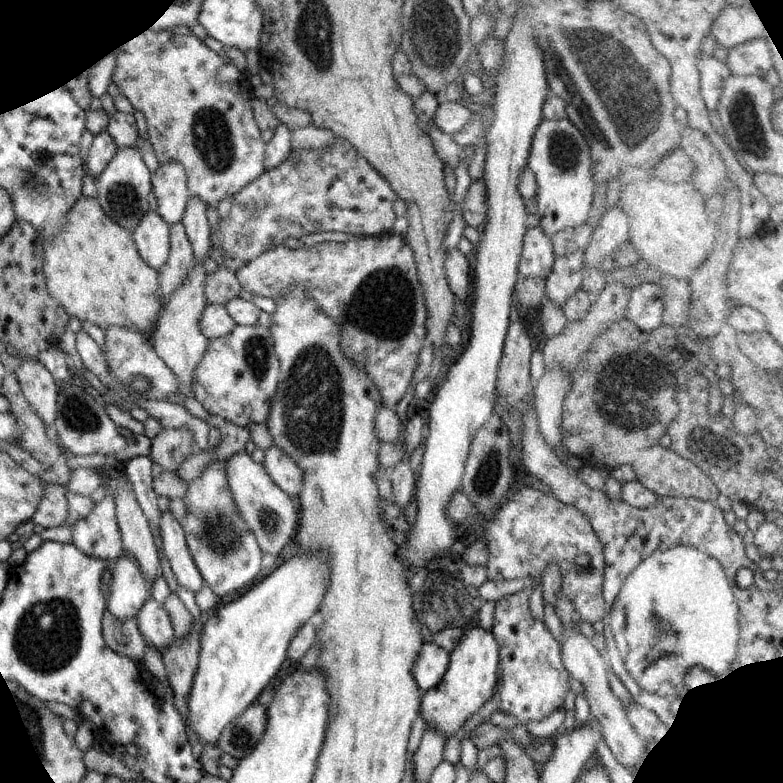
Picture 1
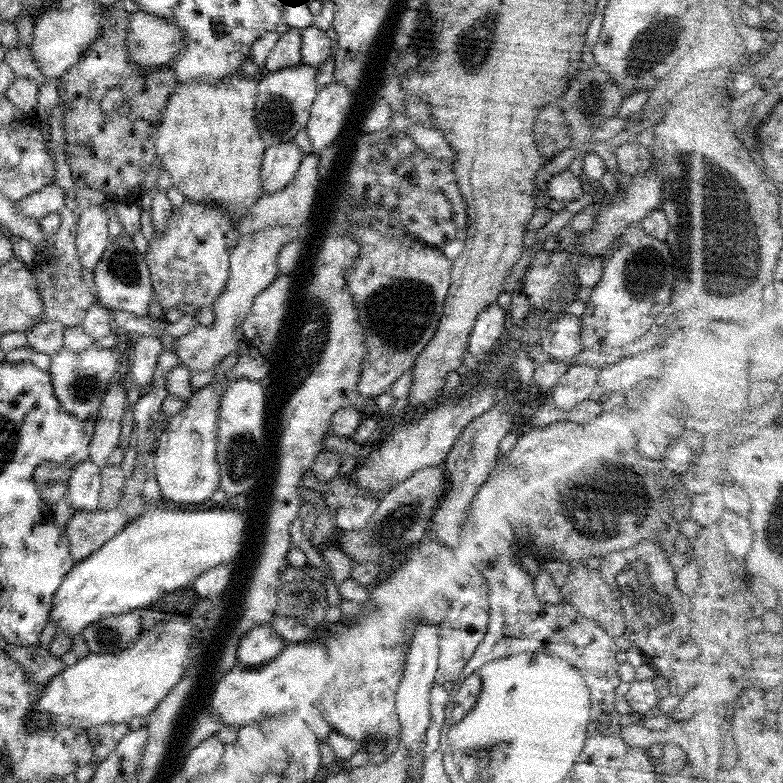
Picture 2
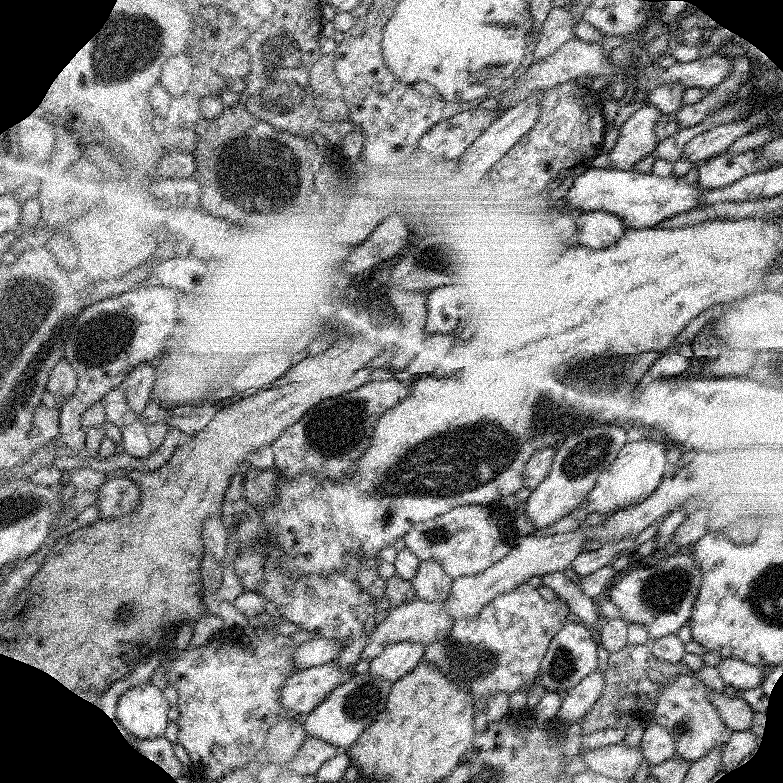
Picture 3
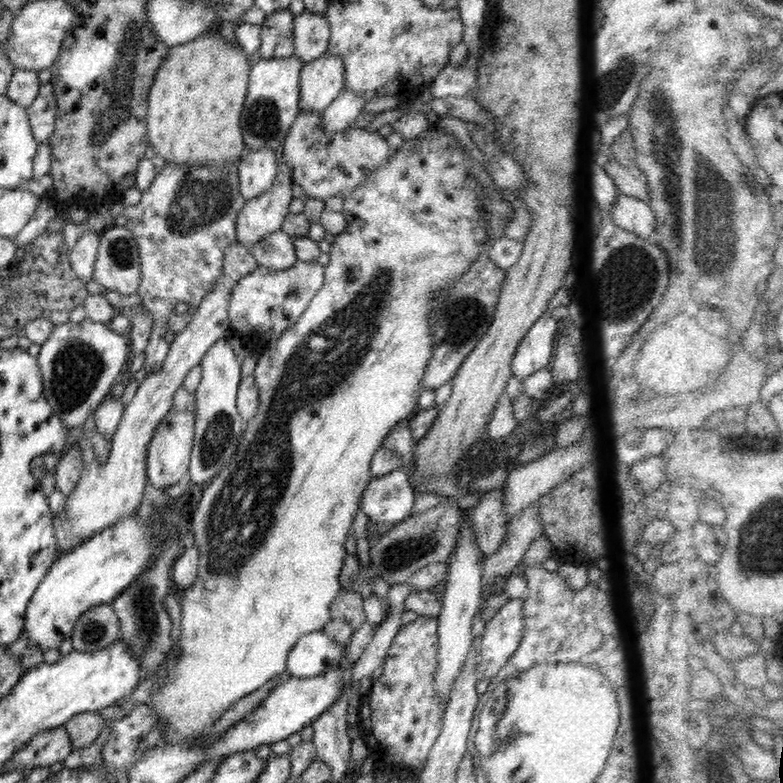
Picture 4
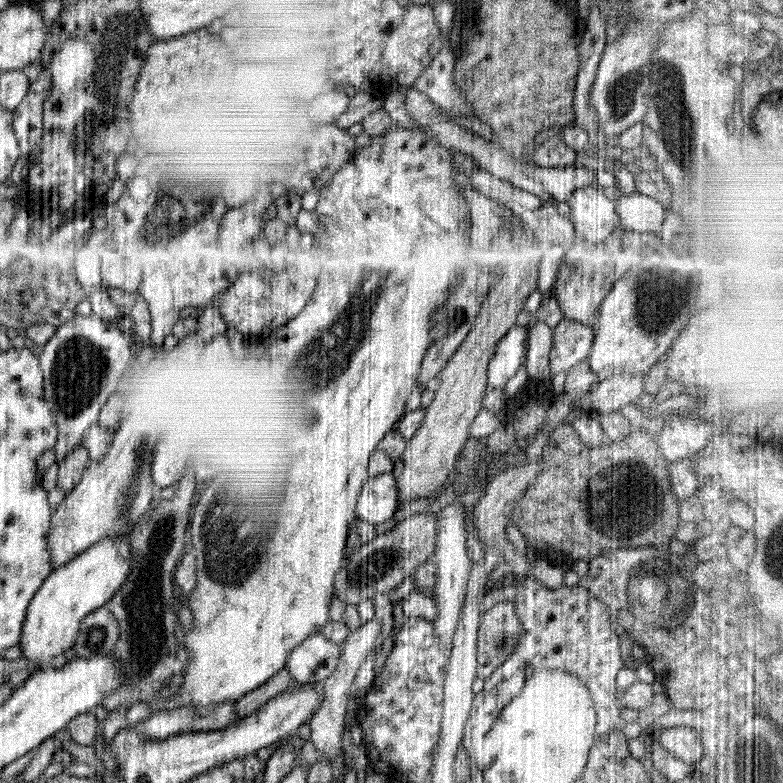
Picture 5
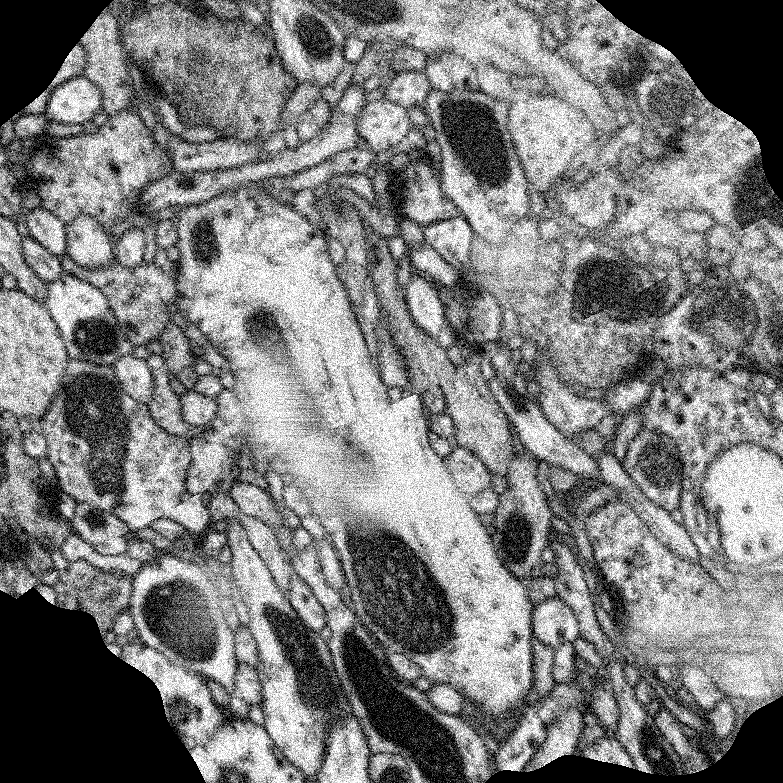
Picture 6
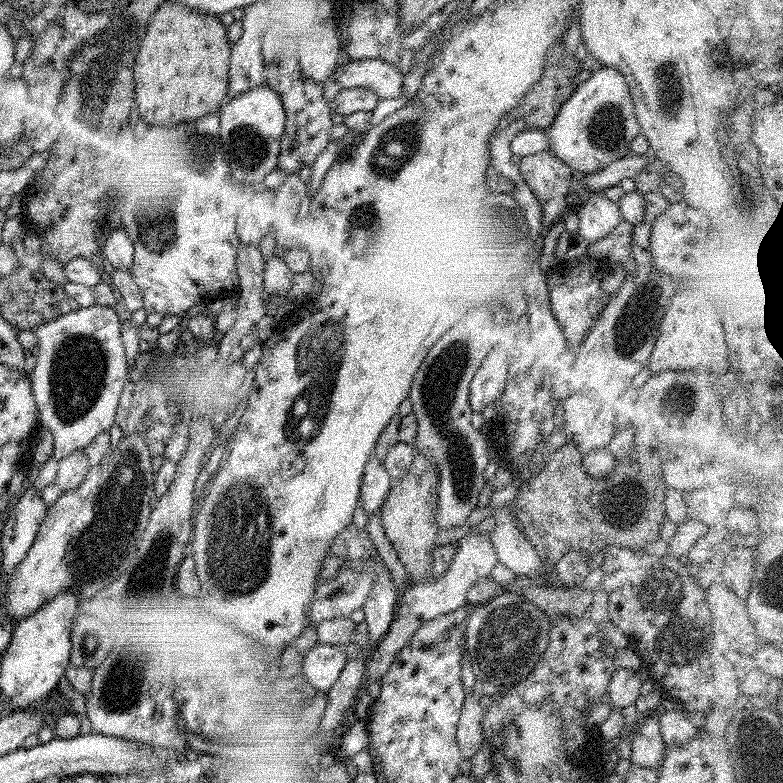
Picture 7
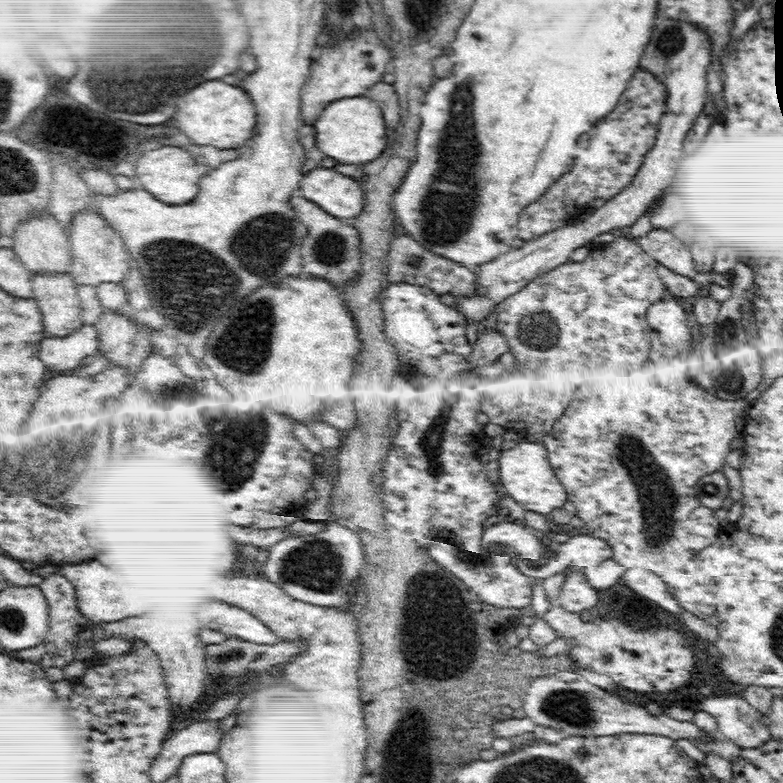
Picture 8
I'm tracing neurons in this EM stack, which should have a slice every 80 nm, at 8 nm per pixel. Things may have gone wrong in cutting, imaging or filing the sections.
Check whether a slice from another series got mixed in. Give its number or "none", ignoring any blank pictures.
8

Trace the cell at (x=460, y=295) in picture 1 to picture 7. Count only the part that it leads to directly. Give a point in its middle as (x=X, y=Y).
(x=489, y=383)

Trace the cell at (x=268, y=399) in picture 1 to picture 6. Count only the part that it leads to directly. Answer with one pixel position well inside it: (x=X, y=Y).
(x=215, y=452)

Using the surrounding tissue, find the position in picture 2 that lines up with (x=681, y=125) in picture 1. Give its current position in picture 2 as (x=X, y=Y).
(x=768, y=307)

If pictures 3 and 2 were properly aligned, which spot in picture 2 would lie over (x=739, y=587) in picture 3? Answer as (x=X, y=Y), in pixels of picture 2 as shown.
(x=21, y=429)

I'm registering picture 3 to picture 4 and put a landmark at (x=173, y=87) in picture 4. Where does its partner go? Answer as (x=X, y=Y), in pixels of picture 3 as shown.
(x=421, y=771)

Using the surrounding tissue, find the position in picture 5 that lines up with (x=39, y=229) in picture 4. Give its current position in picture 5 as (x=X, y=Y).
(x=24, y=231)

